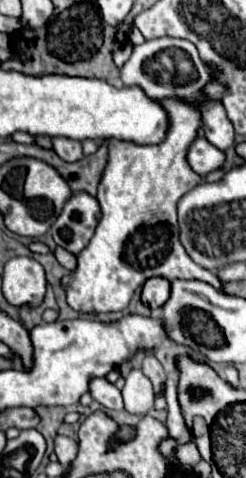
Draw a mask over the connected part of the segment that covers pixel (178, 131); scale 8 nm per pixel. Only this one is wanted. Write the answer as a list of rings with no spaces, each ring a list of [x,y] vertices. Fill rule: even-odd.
[[[165,99],[161,101],[165,111],[169,113],[169,131],[163,143],[159,145],[133,145],[127,141],[109,141],[109,161],[103,171],[103,177],[99,181],[99,193],[97,193],[97,203],[101,207],[101,217],[95,229],[95,235],[91,237],[89,245],[77,255],[77,267],[69,275],[61,279],[61,287],[65,289],[67,303],[71,309],[83,315],[95,315],[95,313],[111,313],[111,311],[123,311],[135,289],[139,289],[149,277],[165,277],[169,281],[173,279],[199,279],[215,289],[223,291],[221,281],[213,271],[207,271],[193,263],[193,259],[185,253],[181,241],[179,241],[179,227],[177,227],[177,201],[191,191],[195,185],[201,183],[201,177],[189,167],[185,155],[189,145],[197,137],[197,129],[201,125],[201,113],[195,105],[181,103],[179,99]],[[145,231],[147,237],[153,235],[151,247],[127,247],[127,241],[139,233]]]

